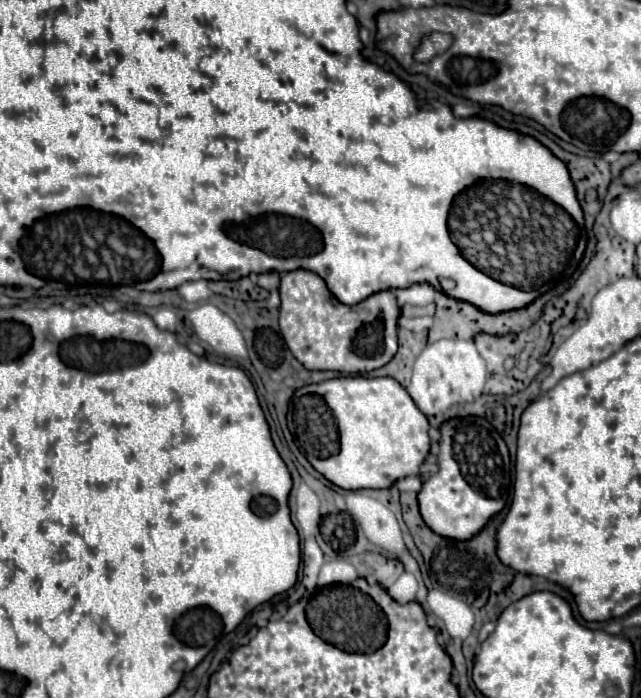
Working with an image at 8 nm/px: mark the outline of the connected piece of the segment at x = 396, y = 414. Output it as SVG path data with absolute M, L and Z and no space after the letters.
M340 376L304 386L292 398L292 430L304 436L302 448L308 462L332 484L344 490L390 488L406 476L420 476L420 466L430 452L428 418L412 402L410 394L390 377Z

